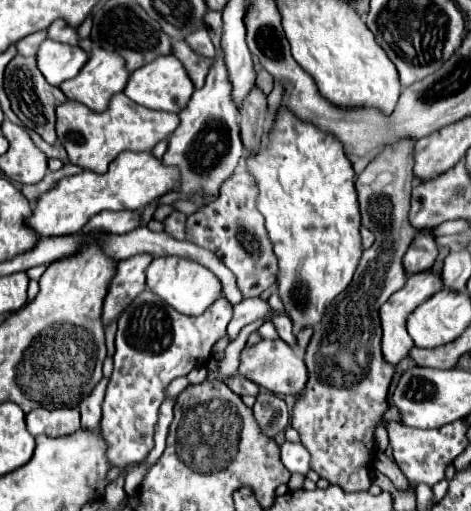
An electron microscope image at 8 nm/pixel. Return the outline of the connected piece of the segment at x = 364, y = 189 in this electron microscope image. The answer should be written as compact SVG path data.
M399 138L397 142L391 142L387 148L377 154L367 168L357 176L357 194L359 194L359 206L361 206L361 222L365 228L369 228L375 234L375 242L371 248L363 250L361 262L353 274L353 280L349 282L347 290L341 292L321 316L319 326L315 328L315 334L311 336L307 348L305 348L305 366L309 372L309 380L297 398L293 414L291 414L291 426L299 432L301 444L311 454L311 470L315 470L321 478L325 478L329 484L335 484L343 488L345 492L359 492L369 490L371 486L371 462L375 456L375 428L379 426L383 414L389 408L387 392L389 384L395 374L395 366L385 362L381 354L381 324L379 324L379 308L383 302L389 300L389 296L405 286L407 272L403 268L403 254L407 252L415 228L409 226L407 212L409 212L409 194L411 194L411 182L413 182L413 146L417 140L413 138Z

